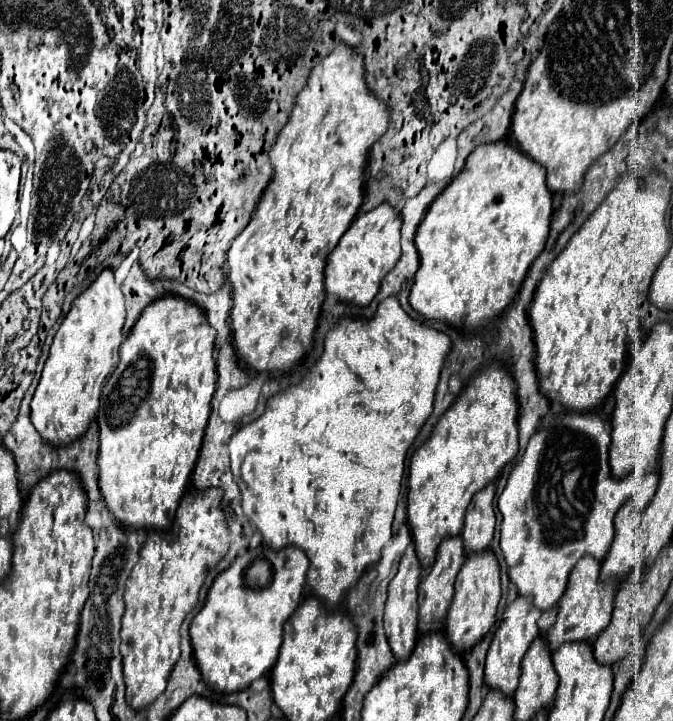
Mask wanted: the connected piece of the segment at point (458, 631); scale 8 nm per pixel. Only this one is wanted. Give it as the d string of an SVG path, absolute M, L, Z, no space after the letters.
M492 550L484 554L468 554L456 578L456 594L446 618L446 638L458 654L466 654L496 622L496 608L500 602L500 568Z

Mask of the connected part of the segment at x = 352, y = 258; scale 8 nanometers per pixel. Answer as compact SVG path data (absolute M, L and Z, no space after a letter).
M380 204L378 208L360 214L326 262L326 292L334 294L338 300L368 306L378 292L380 280L400 260L400 232L402 218L390 204Z

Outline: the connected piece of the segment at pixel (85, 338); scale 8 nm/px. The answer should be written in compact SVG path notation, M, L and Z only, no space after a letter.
M106 268L102 270L96 280L72 302L70 312L66 314L60 330L54 336L42 378L38 382L38 388L32 398L32 424L38 430L38 434L48 440L50 444L68 444L74 438L78 438L90 424L90 420L98 412L98 402L102 388L110 374L114 372L118 364L118 350L124 342L124 320L126 320L126 308L124 308L124 296L120 286L114 282L114 270Z

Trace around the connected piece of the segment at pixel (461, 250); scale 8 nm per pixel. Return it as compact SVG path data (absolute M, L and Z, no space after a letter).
M510 140L478 146L468 156L462 172L436 196L416 232L420 268L410 292L410 306L426 320L444 320L454 326L486 326L496 320L512 304L528 268L544 250L550 216L552 194L538 162L532 162Z

